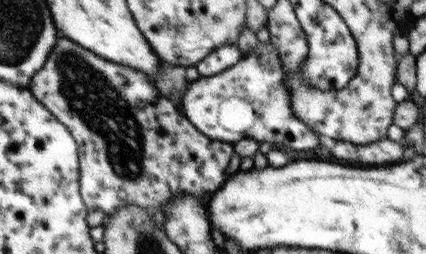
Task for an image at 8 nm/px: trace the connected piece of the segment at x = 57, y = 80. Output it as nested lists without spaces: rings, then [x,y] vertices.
[[[62,37],[57,39],[43,68],[36,72],[28,88],[52,112],[53,117],[69,129],[78,144],[80,195],[88,212],[101,210],[109,216],[126,204],[163,210],[168,202],[181,194],[206,200],[227,179],[225,170],[233,154],[233,144],[211,140],[199,132],[180,108],[153,86],[151,78],[144,72],[109,62]]]

